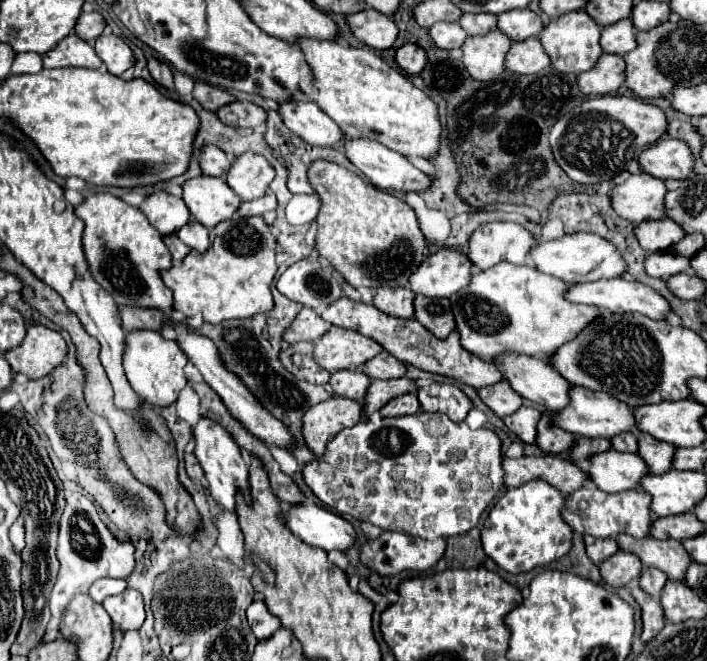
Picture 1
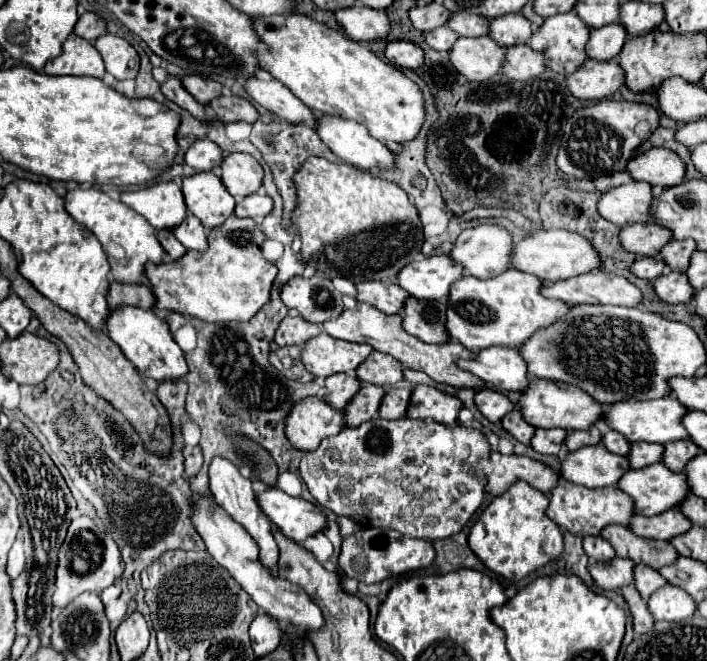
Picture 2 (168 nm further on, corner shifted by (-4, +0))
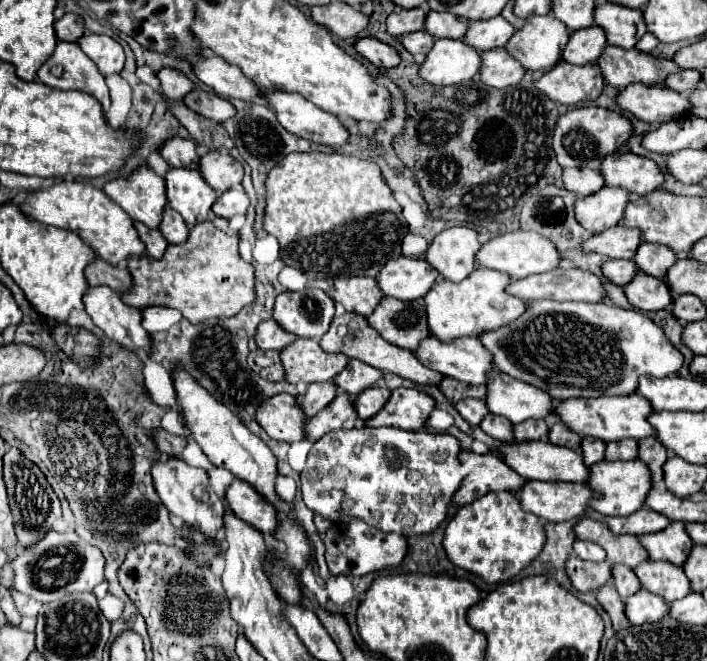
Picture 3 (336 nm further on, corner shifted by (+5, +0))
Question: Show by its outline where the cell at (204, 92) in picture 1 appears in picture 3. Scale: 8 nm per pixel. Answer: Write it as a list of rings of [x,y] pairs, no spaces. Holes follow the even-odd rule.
[[[162,68],[156,76],[160,78],[162,90],[170,100],[182,100],[188,92],[194,90],[194,82],[176,68]]]

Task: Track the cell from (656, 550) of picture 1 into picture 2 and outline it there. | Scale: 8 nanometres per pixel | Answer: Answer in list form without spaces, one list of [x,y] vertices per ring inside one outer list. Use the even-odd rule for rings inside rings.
[[[607,526],[601,536],[615,548],[617,556],[631,558],[635,564],[643,562],[655,570],[673,564],[679,556],[669,542],[639,538],[625,526]]]

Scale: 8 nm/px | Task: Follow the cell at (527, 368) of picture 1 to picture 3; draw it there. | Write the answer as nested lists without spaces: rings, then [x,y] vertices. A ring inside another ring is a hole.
[[[430,336],[418,346],[416,356],[430,370],[436,370],[444,376],[450,376],[450,378],[456,378],[456,380],[468,382],[468,384],[486,384],[488,374],[494,370],[492,354],[484,348],[484,344],[478,338],[460,338],[460,342],[446,344],[446,342],[440,342],[438,338]]]

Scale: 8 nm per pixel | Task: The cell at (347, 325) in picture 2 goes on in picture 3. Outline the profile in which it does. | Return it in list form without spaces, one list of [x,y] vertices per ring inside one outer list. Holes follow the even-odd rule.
[[[344,312],[342,316],[336,316],[330,324],[330,330],[320,338],[320,346],[328,352],[342,352],[348,358],[358,358],[382,372],[392,372],[398,374],[402,378],[412,380],[414,384],[440,384],[444,376],[440,376],[438,372],[428,370],[412,350],[404,350],[400,346],[388,344],[376,330],[372,330],[372,326],[368,324],[368,318],[356,314],[356,312]]]

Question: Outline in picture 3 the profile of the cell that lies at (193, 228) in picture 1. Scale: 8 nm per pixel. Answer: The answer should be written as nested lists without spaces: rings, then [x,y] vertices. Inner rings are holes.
[[[168,208],[164,212],[162,224],[160,224],[160,232],[162,236],[168,240],[168,244],[184,244],[188,240],[190,228],[186,226],[186,222],[180,218],[180,214],[176,214],[176,210]]]

